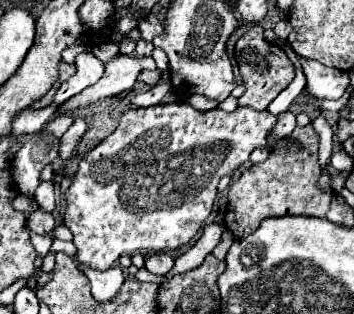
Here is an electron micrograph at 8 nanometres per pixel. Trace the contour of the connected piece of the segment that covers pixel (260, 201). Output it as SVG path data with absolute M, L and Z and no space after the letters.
M313 125L295 127L291 133L295 141L303 145L301 151L289 153L283 145L271 151L271 157L263 163L257 163L243 171L243 175L229 187L229 207L225 215L225 227L235 235L235 239L245 239L251 235L265 217L275 215L311 215L325 217L331 205L331 193L323 193L317 189L317 179L321 175L321 167L317 161L319 135Z

